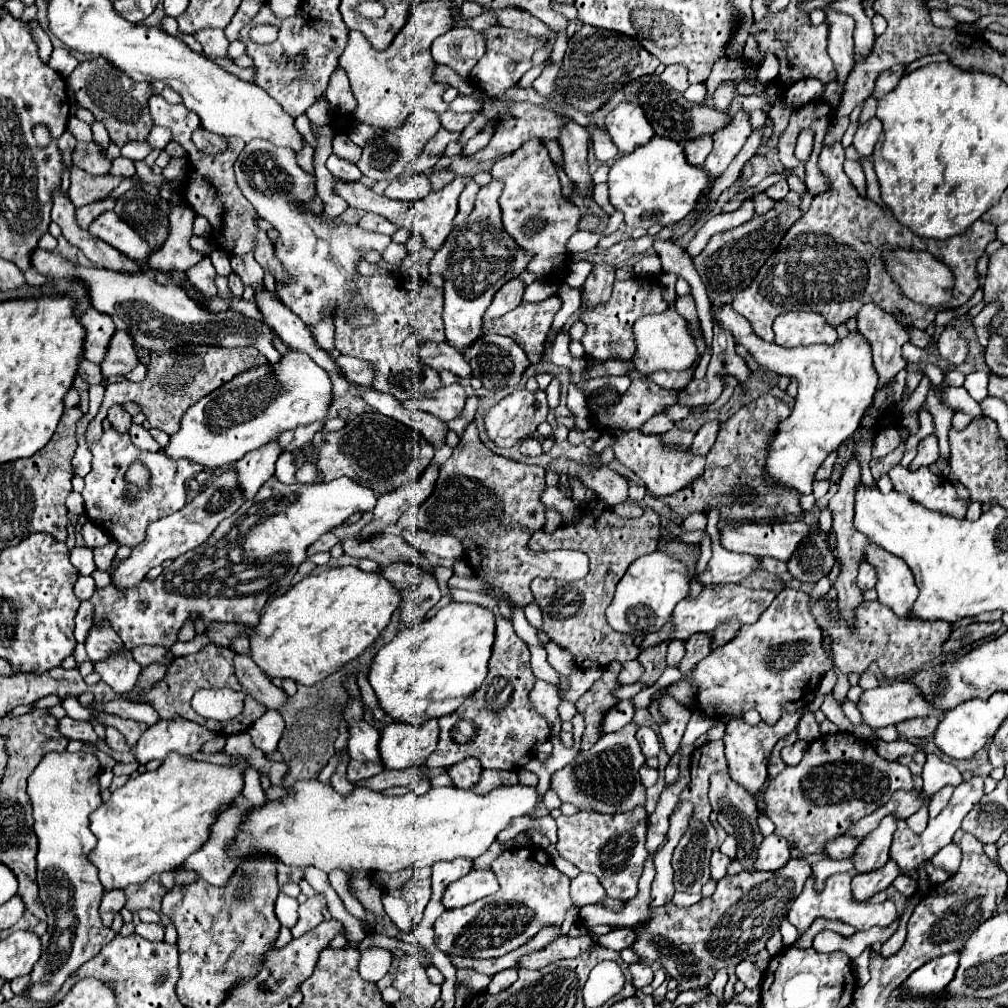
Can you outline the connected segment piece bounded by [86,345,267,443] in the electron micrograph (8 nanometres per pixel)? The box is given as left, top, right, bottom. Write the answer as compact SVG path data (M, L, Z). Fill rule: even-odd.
M185 345L181 349L175 349L173 353L151 353L151 363L149 363L149 373L141 383L131 383L131 381L121 381L121 383L111 383L105 388L105 397L99 408L98 414L93 419L86 432L86 441L91 443L99 440L103 434L102 421L107 417L107 412L111 405L117 403L127 403L133 401L141 407L145 413L147 421L151 427L157 427L169 435L175 433L181 425L183 413L197 403L201 397L211 393L213 389L221 387L225 381L233 379L237 373L267 363L265 355L261 355L253 347L245 349L223 349L223 347L195 347L195 345Z

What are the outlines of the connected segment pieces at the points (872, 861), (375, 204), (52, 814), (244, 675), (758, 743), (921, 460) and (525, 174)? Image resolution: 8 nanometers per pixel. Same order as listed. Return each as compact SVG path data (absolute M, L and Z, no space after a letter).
M885 817L881 825L861 841L861 845L853 855L853 863L859 873L879 869L881 865L887 863L895 831L897 831L897 817Z
M463 175L463 177L455 177L449 185L445 185L443 189L427 195L421 201L393 201L385 195L377 195L373 189L365 187L363 183L355 181L353 185L345 185L345 181L337 181L335 179L335 193L341 195L345 201L349 201L351 207L361 207L365 211L373 211L373 213L381 213L383 217L387 217L391 223L395 223L397 227L405 227L409 231L415 231L431 249L439 249L443 245L443 241L447 239L451 227L453 227L453 217L457 213L457 199L461 195L461 189L465 187L465 181L473 181L471 175Z
M67 751L47 753L39 761L35 771L31 773L29 787L27 787L27 795L29 795L29 803L33 807L33 819L35 819L33 829L37 831L37 839L39 839L39 853L37 853L39 897L45 905L47 915L49 915L49 919L47 919L49 927L47 927L47 933L41 937L43 953L41 953L37 965L33 965L33 969L31 969L33 983L23 991L23 997L29 1001L35 1001L35 1003L43 1003L43 1005L49 1005L49 1001L61 991L61 985L85 961L89 961L93 955L97 955L97 951L101 951L109 941L113 941L117 935L126 937L135 931L135 925L132 922L125 923L119 933L115 933L113 929L105 927L101 923L97 909L99 909L105 889L97 877L95 865L89 861L89 853L97 845L97 837L89 829L89 815L93 813L93 809L97 809L97 805L101 805L101 797L99 797L101 766L97 757L92 754L75 752L74 758L73 753Z
M247 655L235 657L235 675L243 685L243 693L251 693L267 709L283 709L285 701L289 701L289 695L281 687L275 687Z
M785 711L775 725L769 725L765 721L757 723L757 725L749 725L741 715L727 721L723 743L725 743L725 757L727 757L727 763L729 763L731 779L735 783L739 783L741 787L745 787L751 795L755 795L767 779L767 761L769 761L771 751L775 749L775 745L781 737L795 731L799 717L801 717L801 711Z
M929 435L919 441L917 457L911 461L911 469L917 469L921 465L931 465L939 459L939 447L937 447L937 435Z
M529 139L511 155L501 157L493 169L491 177L503 181L503 195L499 199L501 221L505 231L521 245L521 249L529 251L533 259L529 261L529 273L537 275L539 281L555 279L559 269L559 259L565 259L565 275L569 273L571 257L567 253L567 241L577 231L579 225L579 207L565 199L561 193L561 181L555 173L551 157L545 145L537 139Z

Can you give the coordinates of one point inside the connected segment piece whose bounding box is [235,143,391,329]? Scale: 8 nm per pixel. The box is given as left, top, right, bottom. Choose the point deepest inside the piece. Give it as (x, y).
(320, 258)

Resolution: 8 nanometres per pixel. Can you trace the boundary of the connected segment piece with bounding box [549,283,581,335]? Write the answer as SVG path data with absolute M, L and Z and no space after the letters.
M561 283L557 295L559 295L561 301L563 301L563 309L555 315L555 321L553 321L553 327L551 327L549 335L551 335L555 329L561 329L561 327L569 321L569 317L571 317L571 315L579 309L579 305L581 305L581 287L571 287L571 285L567 285L567 283Z

